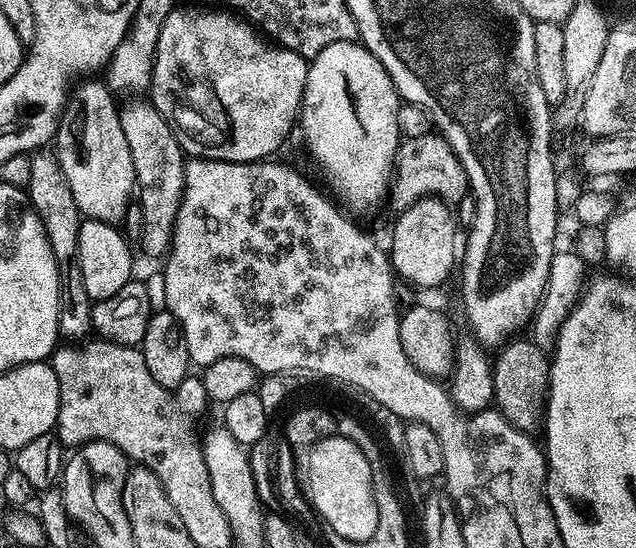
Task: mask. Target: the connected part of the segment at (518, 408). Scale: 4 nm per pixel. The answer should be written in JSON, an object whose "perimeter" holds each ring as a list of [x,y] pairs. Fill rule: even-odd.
{"perimeter":[[[511,339],[493,357],[494,404],[512,427],[534,434],[537,433],[537,428],[539,431],[543,427],[546,415],[546,398],[550,391],[550,360],[533,339],[522,339]]]}

